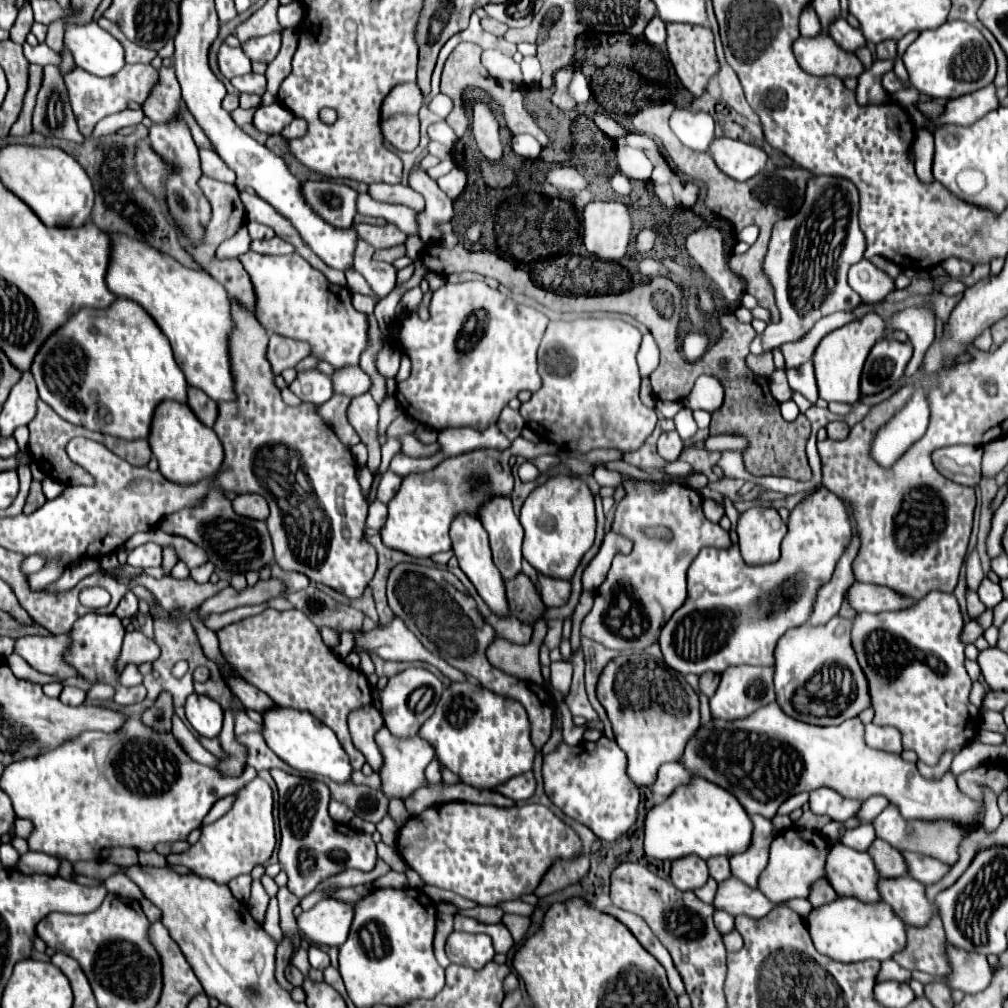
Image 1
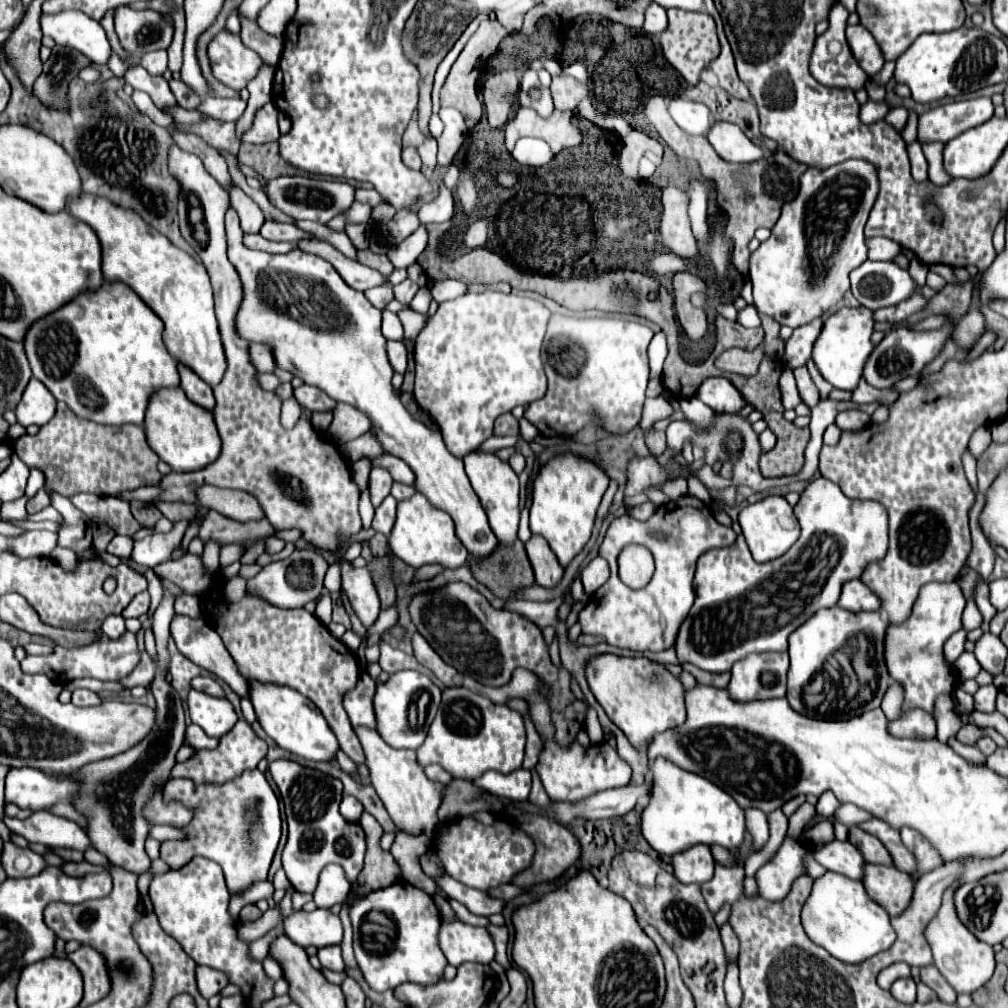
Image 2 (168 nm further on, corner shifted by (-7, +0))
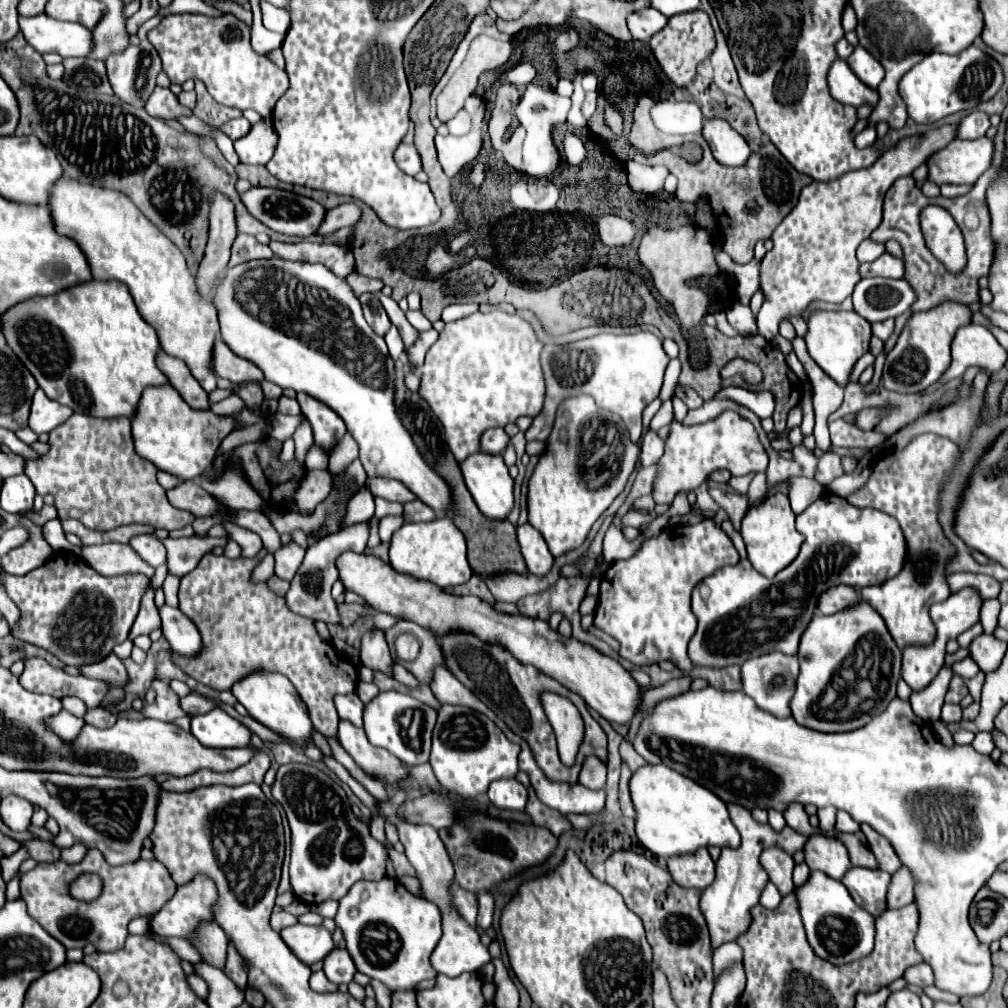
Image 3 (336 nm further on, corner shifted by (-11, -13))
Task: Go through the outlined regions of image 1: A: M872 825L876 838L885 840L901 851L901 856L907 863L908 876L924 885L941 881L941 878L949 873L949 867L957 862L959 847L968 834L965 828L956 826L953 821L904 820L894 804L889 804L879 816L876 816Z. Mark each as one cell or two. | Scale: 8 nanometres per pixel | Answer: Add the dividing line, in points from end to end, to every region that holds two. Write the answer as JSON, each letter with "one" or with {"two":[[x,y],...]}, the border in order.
{"A":{"two":[[901,851],[908,849],[923,853],[930,857],[935,857],[949,866]]}}

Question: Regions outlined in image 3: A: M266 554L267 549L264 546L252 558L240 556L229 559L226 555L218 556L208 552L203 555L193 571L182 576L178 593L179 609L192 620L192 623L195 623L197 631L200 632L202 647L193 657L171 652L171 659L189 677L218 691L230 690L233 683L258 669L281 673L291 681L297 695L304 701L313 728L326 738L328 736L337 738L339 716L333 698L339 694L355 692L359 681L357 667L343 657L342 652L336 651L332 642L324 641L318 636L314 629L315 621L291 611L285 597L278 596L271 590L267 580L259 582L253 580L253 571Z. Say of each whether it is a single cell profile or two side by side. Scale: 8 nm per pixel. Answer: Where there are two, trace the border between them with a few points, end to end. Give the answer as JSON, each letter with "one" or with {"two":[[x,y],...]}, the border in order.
{"A":"one"}

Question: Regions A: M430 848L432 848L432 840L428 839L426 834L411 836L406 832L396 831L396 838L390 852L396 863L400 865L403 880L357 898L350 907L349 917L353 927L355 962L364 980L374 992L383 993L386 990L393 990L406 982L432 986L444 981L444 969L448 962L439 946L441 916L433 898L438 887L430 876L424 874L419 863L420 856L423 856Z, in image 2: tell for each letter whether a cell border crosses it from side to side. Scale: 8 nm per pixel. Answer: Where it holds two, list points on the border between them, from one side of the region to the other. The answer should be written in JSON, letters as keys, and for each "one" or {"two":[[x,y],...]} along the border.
{"A":{"two":[[403,879],[418,886],[432,895]]}}

